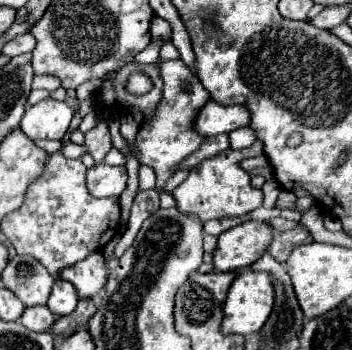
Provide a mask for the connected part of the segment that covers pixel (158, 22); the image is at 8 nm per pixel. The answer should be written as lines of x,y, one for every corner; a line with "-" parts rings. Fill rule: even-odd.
155,16
153,24
151,24
151,36
153,36
153,40
159,40
159,38
169,40
171,38
171,26
169,26
169,22
163,20
163,18
159,18
159,16

